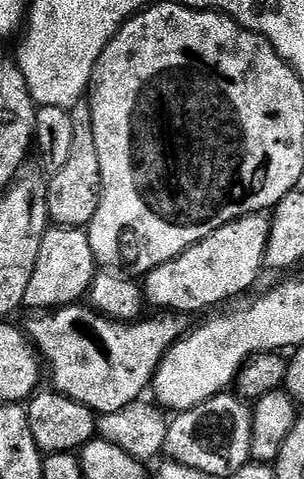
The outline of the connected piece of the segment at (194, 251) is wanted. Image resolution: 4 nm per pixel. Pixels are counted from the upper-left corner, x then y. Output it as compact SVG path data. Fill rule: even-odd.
M251 213L249 217L239 217L237 221L231 221L218 231L214 231L206 239L191 245L182 255L162 263L156 269L151 269L149 273L143 274L142 288L145 302L152 305L156 311L171 311L172 313L183 313L193 315L200 313L203 309L208 309L211 305L220 305L223 301L228 301L231 297L236 297L239 293L244 293L256 281L260 269L265 268L264 252L268 242L268 226L270 224L267 216Z

